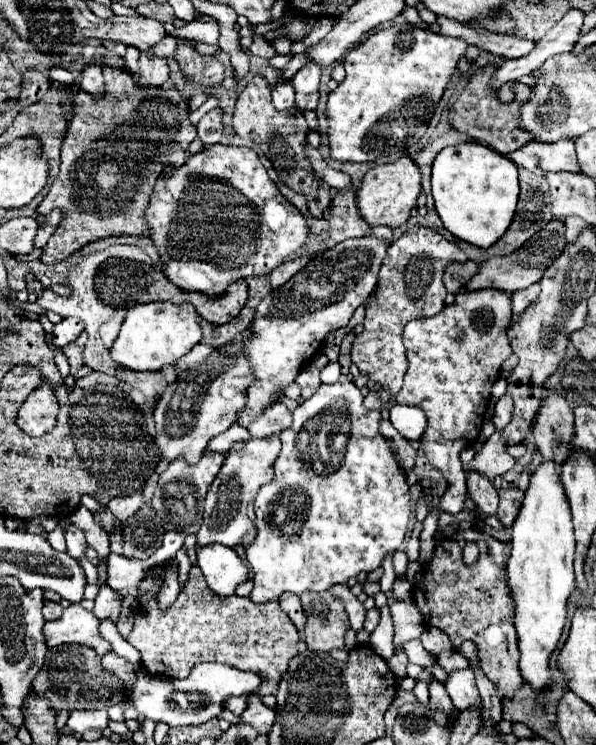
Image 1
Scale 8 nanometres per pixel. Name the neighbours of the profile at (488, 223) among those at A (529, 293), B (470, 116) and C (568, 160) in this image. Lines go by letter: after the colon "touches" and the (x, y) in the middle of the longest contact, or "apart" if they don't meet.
A: apart
B: touches (489, 146)
C: touches (512, 161)

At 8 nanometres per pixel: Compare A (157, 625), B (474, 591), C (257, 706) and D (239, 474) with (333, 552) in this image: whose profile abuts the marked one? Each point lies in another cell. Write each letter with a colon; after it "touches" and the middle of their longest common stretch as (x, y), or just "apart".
A: touches (260, 602)
B: apart
C: apart
D: touches (259, 489)

